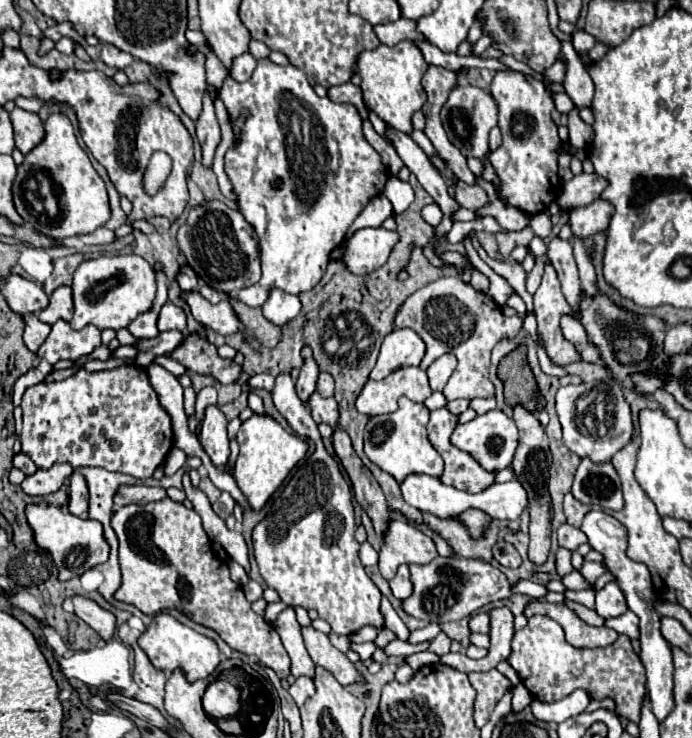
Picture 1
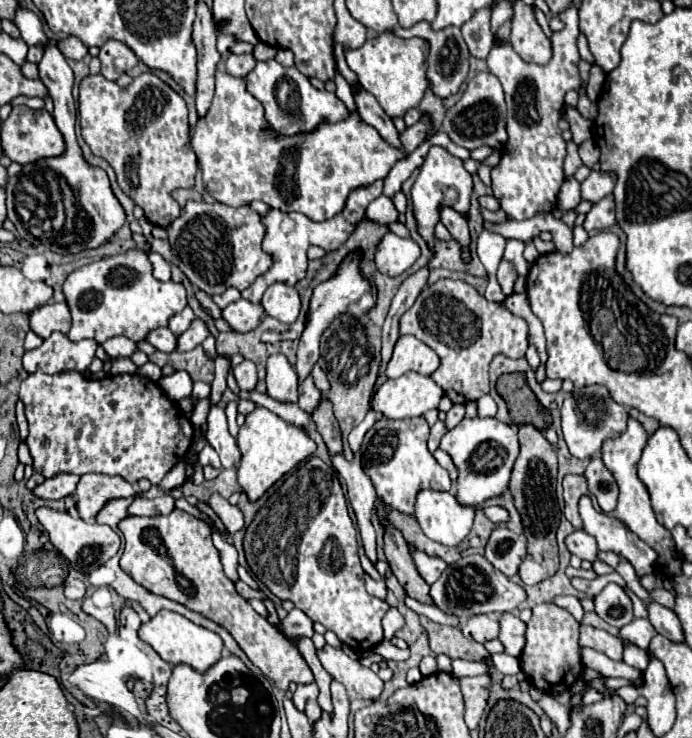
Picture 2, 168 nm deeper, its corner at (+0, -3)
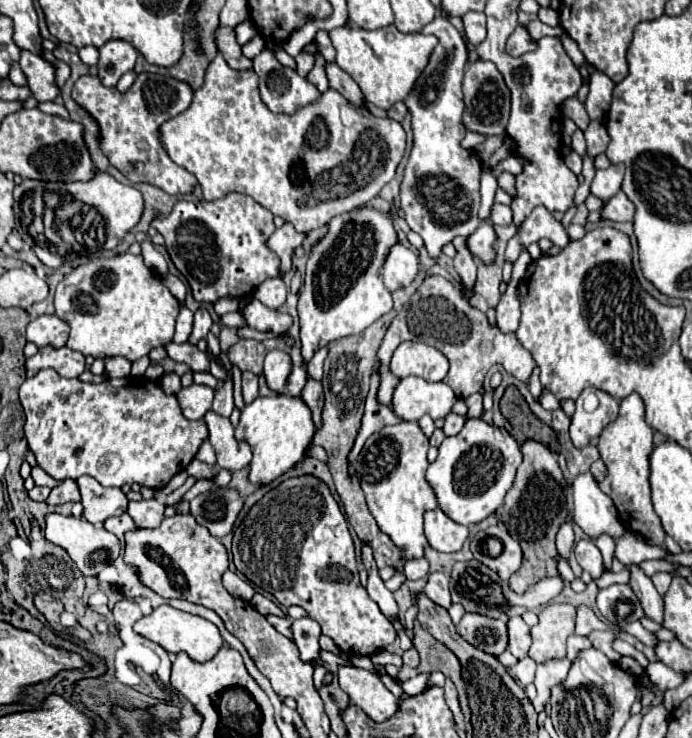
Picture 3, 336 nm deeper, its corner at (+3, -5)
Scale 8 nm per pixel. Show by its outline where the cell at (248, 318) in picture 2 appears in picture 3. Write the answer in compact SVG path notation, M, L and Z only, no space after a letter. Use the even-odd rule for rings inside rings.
M253 299L253 303L247 305L241 315L247 319L249 327L253 327L257 331L281 333L281 331L287 331L293 325L293 317L289 313L281 313L281 311L269 309L257 299Z

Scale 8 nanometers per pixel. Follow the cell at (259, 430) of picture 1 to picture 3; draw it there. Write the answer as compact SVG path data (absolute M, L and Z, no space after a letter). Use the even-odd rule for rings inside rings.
M275 393L269 397L257 397L253 403L245 405L241 421L235 429L235 437L245 439L253 451L253 461L249 465L249 481L267 485L291 467L295 467L305 457L305 449L309 447L313 435L315 425L311 419L311 411L301 397Z

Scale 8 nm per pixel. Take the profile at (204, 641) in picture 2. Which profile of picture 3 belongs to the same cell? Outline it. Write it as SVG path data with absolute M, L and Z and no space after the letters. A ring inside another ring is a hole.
M161 605L157 609L153 609L151 615L145 615L141 617L137 623L135 623L135 631L155 643L159 643L163 649L171 651L171 653L179 653L179 651L185 651L189 653L191 659L203 663L203 661L209 661L215 657L215 653L221 649L223 645L223 637L219 633L219 629L203 619L203 617L197 617L197 615L191 615L187 611L179 611L171 605Z

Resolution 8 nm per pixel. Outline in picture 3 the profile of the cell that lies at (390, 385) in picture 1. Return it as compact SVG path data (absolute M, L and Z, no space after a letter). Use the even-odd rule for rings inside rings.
M405 377L405 379L401 379L401 383L397 385L397 389L393 393L393 413L405 421L415 421L415 423L423 415L431 415L433 421L437 421L451 413L451 407L455 405L455 401L457 401L457 395L445 383L429 383L421 377Z

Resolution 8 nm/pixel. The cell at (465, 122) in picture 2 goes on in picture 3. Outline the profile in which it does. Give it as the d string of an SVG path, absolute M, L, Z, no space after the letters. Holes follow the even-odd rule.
M483 59L469 63L465 69L465 79L463 79L463 95L465 95L463 123L469 131L475 131L487 137L499 135L505 131L509 111L511 111L511 99L509 99L509 89L503 81L503 75L497 71L495 63L489 63Z

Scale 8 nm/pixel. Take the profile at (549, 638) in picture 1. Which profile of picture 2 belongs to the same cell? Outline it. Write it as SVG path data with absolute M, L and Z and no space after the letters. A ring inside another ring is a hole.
M542 603L532 609L532 619L526 623L526 645L520 655L520 667L528 681L548 693L558 695L568 691L576 679L582 677L582 657L580 645L576 643L578 621L564 609L556 607L554 603Z

